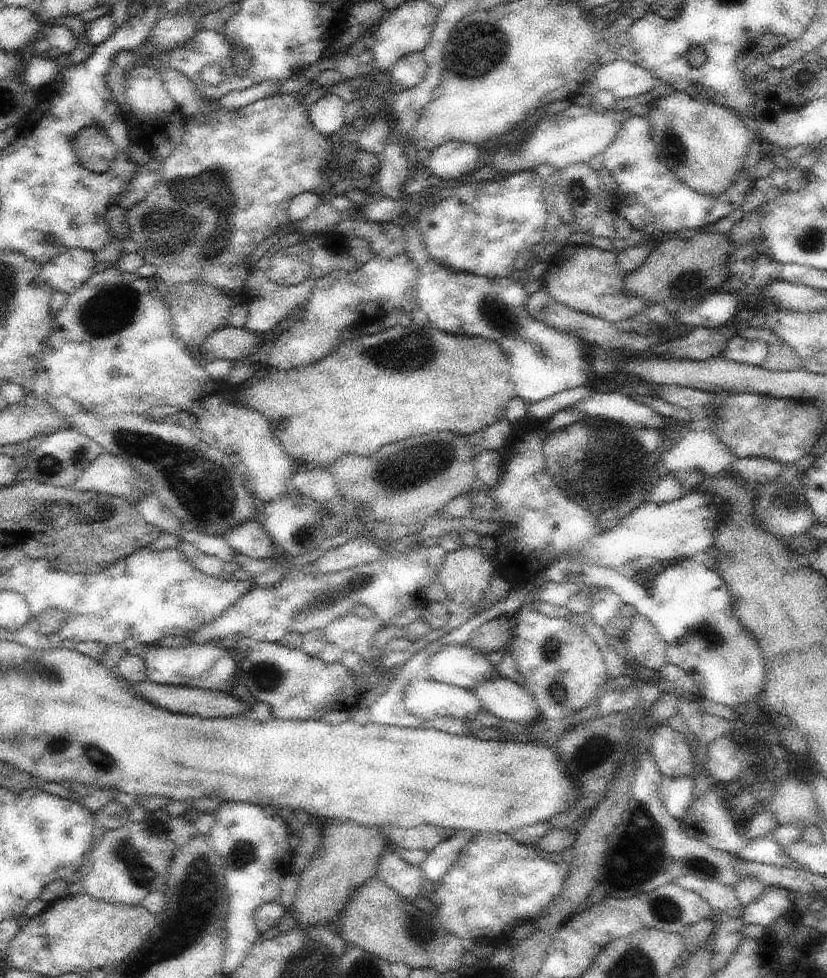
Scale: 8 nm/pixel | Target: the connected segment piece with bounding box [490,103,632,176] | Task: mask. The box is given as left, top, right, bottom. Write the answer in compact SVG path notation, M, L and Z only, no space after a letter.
M570 104L565 110L557 110L554 107L546 109L535 128L530 131L530 138L514 148L498 148L494 152L490 166L496 170L496 176L512 176L516 172L534 170L540 164L554 166L557 173L568 165L576 162L589 163L595 156L601 156L603 152L616 140L624 120L630 116L629 110L615 111L605 110L605 113L595 112L591 105L580 106Z

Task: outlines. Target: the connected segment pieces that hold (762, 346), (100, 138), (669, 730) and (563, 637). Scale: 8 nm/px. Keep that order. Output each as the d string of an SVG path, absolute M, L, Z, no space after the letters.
M740 334L730 338L723 352L726 359L740 363L761 366L766 360L770 350L768 342L762 338L748 339Z
M104 126L82 128L76 134L74 148L80 164L89 171L103 173L112 168L116 150Z
M668 721L654 728L651 750L663 776L694 777L697 766L693 761L692 748L693 745L683 734L676 732Z
M533 602L519 607L514 638L508 646L528 692L538 703L541 716L560 721L580 712L602 693L609 680L602 649L581 625L565 618L548 618L534 608Z

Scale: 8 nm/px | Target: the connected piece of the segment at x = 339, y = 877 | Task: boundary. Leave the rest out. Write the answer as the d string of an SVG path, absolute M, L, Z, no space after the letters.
M352 821L330 822L322 832L322 848L312 860L310 868L302 871L297 898L291 911L297 924L320 924L336 928L342 910L358 888L377 876L378 862L388 846L387 830L377 826L364 826Z

